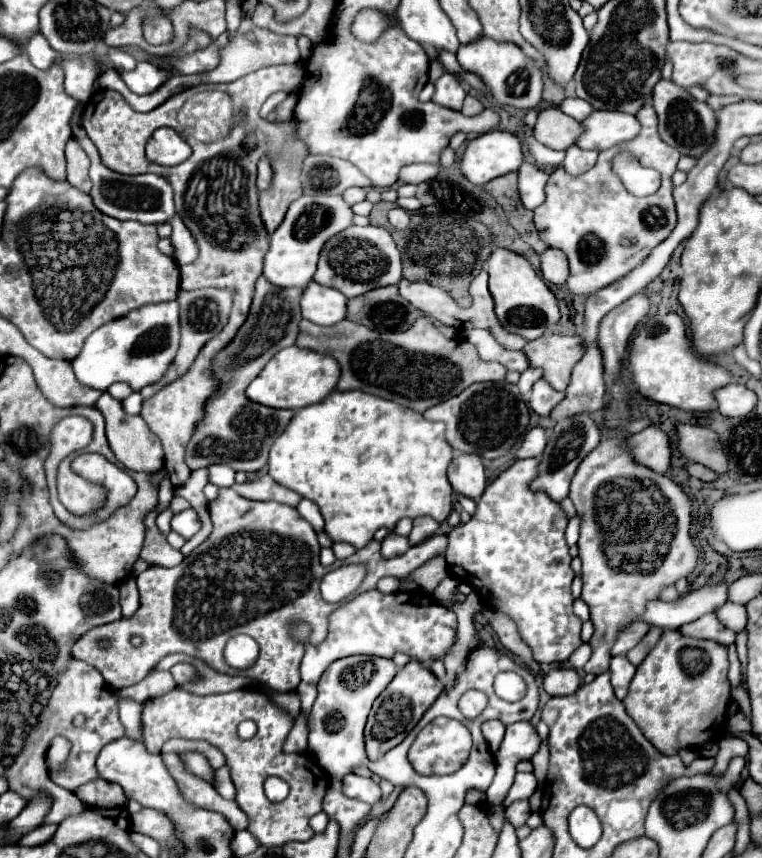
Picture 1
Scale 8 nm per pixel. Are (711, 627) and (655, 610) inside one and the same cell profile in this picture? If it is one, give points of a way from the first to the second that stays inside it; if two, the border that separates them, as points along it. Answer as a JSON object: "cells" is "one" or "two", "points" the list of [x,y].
{"cells":"two","points":[[678,630],[686,626],[686,623],[691,623],[702,617],[702,615],[706,615],[706,613],[714,612]]}

